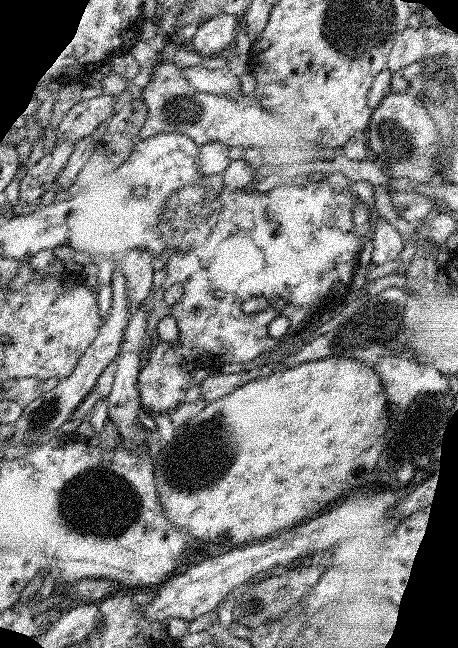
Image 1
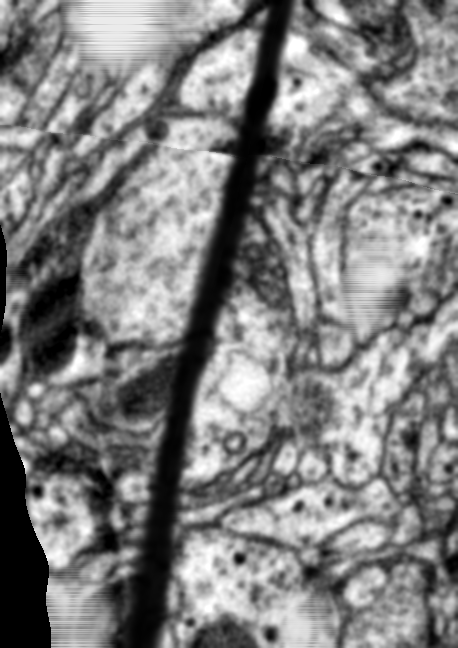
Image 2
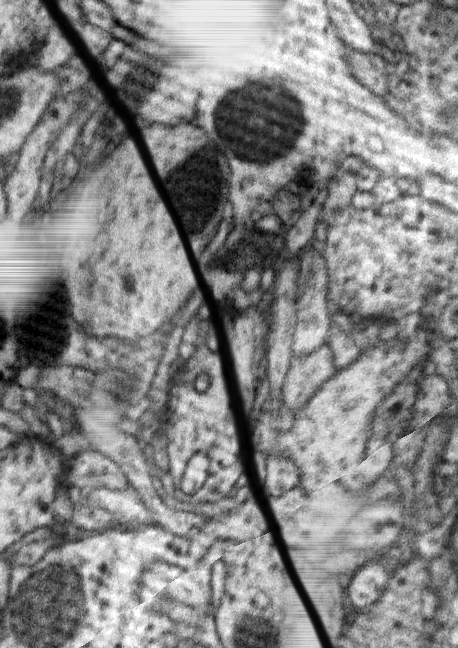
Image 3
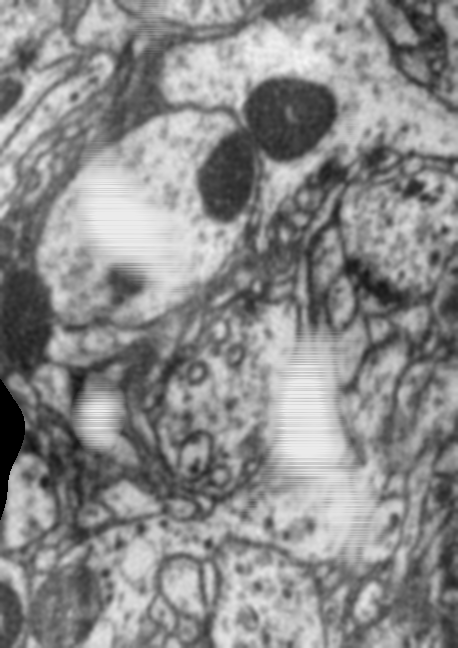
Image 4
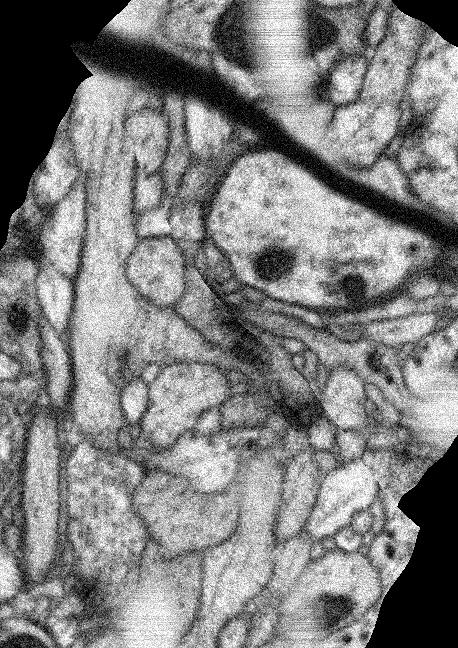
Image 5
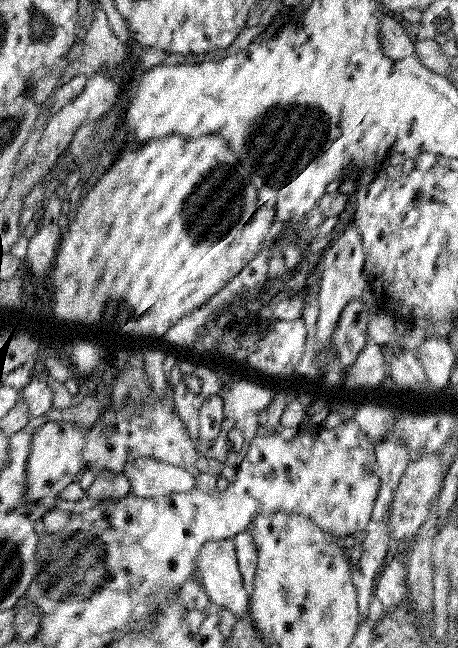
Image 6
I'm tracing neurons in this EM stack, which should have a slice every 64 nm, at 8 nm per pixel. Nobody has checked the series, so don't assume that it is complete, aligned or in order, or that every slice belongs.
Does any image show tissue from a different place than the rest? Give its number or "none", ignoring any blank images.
5

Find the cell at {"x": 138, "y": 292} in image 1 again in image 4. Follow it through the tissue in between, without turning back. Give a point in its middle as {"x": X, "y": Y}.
{"x": 353, "y": 345}

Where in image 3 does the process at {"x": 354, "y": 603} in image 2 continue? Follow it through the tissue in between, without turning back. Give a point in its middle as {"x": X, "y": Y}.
{"x": 369, "y": 584}

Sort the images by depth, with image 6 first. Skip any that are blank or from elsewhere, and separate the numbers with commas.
6, 4, 3, 2, 1

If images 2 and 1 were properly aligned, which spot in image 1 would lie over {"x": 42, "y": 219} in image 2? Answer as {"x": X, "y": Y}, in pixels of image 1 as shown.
{"x": 385, "y": 513}

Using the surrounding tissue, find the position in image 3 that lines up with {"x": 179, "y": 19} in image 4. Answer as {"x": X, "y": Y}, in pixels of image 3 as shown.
{"x": 153, "y": 34}

